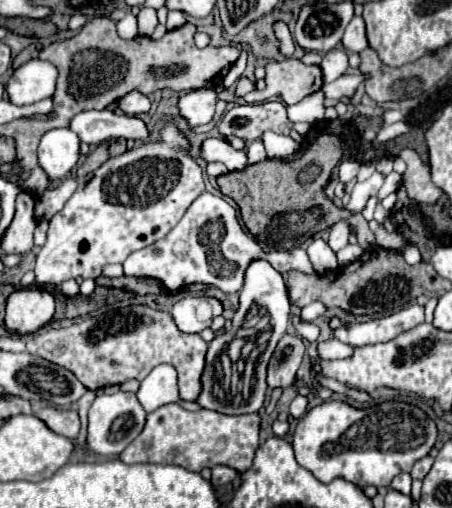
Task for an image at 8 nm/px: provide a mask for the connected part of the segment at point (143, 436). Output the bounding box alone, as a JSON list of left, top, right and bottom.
[119,404,259,472]

